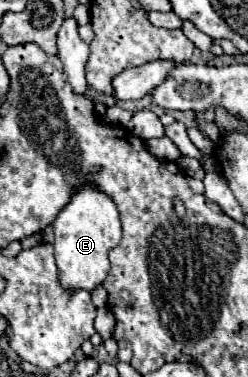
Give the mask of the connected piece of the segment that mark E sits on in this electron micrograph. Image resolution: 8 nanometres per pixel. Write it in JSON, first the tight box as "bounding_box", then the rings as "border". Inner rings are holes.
{"bounding_box":[53,182,121,292],"border":[[[83,182],[73,190],[69,204],[57,214],[53,228],[55,228],[55,260],[63,288],[67,290],[85,288],[91,292],[105,280],[109,272],[107,252],[121,242],[121,220],[115,202],[93,182]]]}

